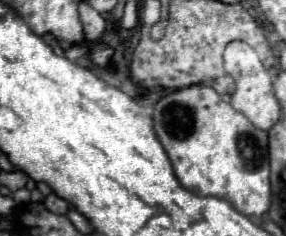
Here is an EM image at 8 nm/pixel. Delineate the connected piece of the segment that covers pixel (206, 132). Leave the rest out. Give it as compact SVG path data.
M194 84L176 92L168 92L154 104L154 130L170 152L170 162L180 184L198 196L216 196L230 202L238 212L260 218L270 208L270 166L268 166L268 134L258 130L244 114L234 110L214 88Z

